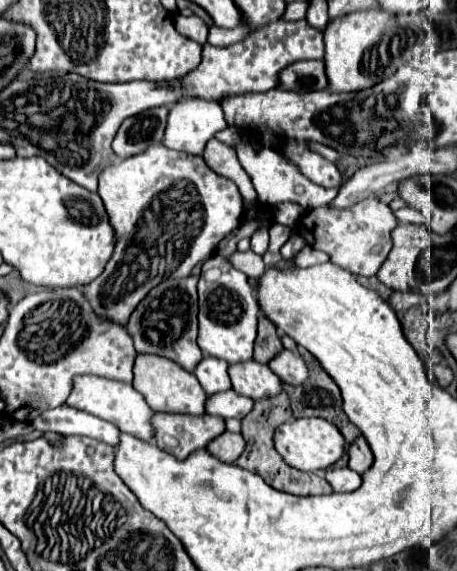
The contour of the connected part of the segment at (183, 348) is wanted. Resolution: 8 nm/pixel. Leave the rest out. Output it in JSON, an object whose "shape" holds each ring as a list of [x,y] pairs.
{"shape":[[[197,275],[171,277],[153,287],[133,311],[127,333],[131,335],[137,353],[153,353],[179,363],[185,371],[193,371],[203,353],[197,345]]]}

